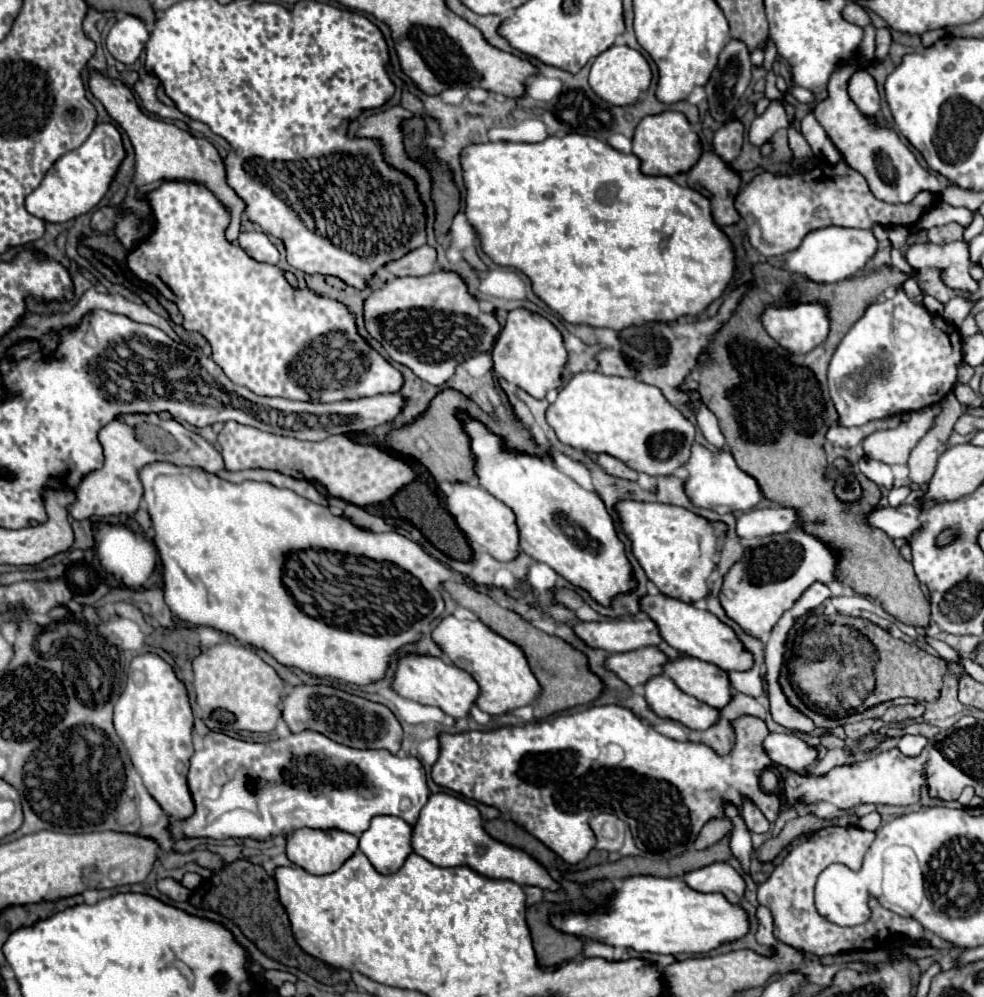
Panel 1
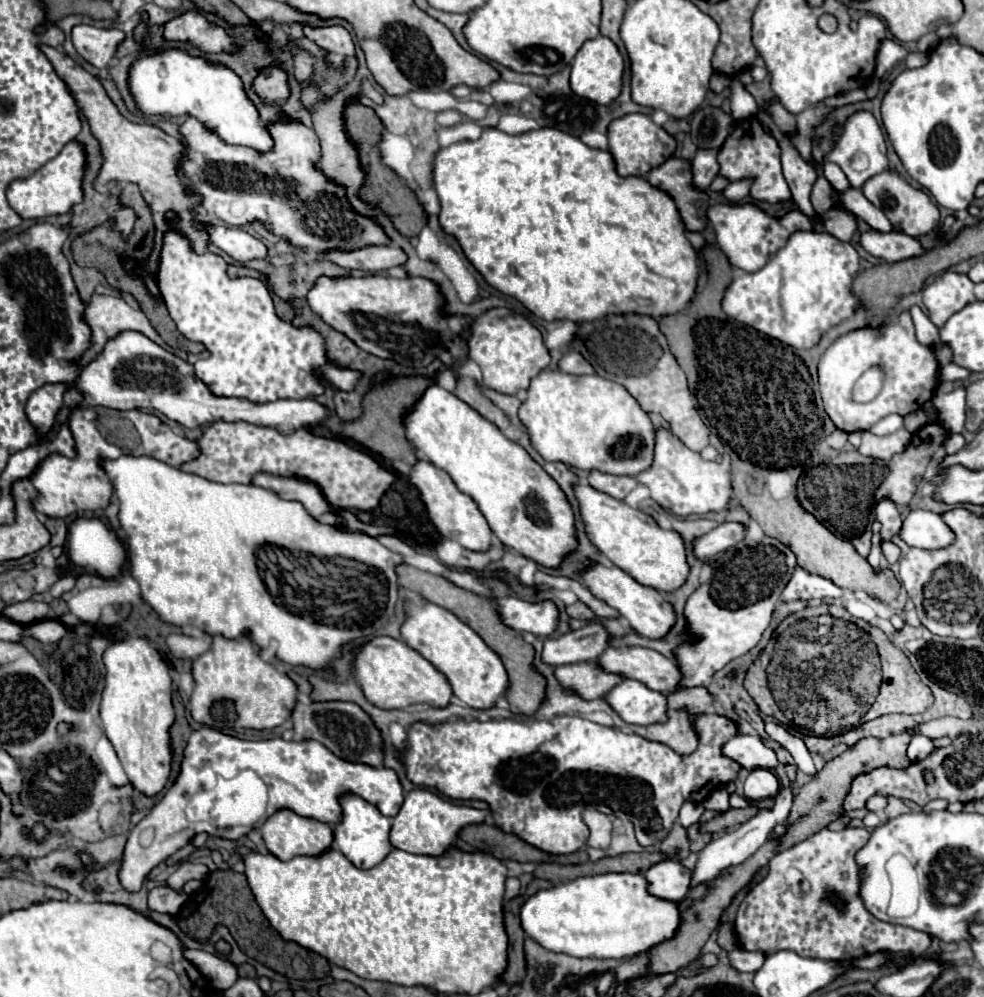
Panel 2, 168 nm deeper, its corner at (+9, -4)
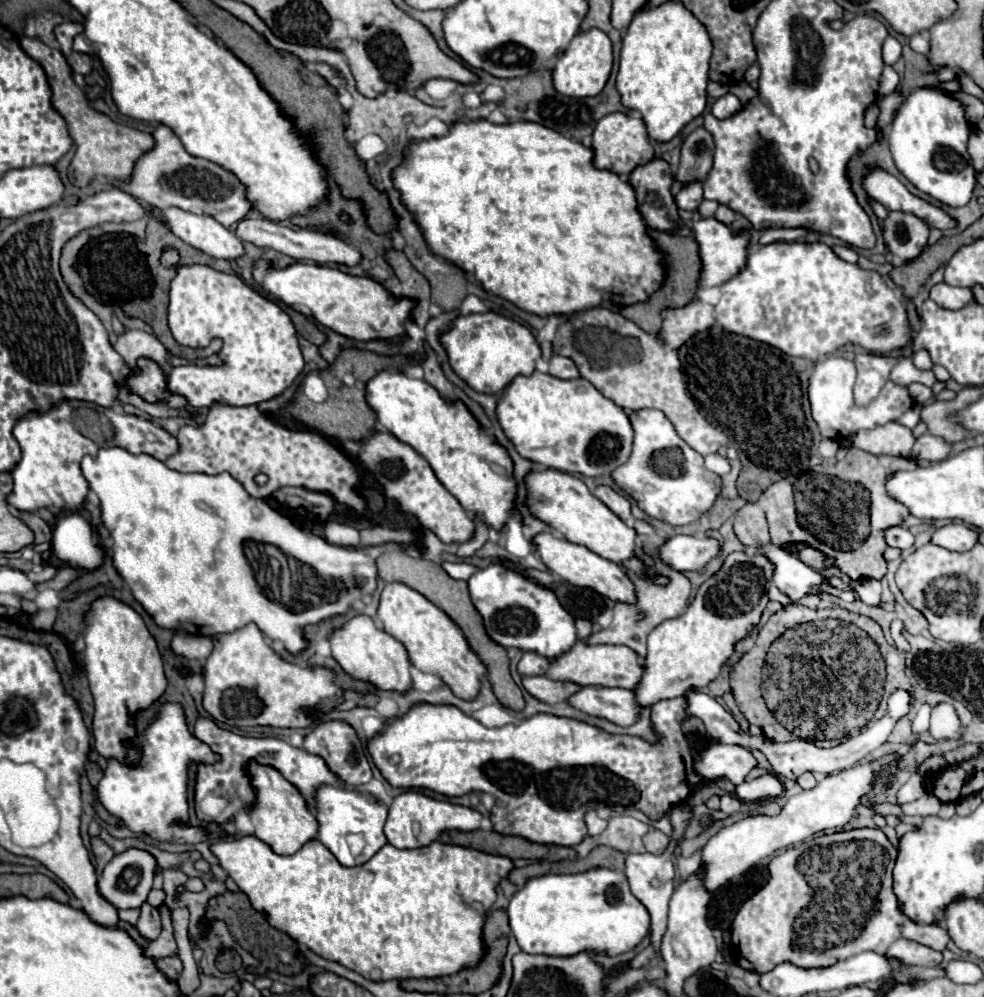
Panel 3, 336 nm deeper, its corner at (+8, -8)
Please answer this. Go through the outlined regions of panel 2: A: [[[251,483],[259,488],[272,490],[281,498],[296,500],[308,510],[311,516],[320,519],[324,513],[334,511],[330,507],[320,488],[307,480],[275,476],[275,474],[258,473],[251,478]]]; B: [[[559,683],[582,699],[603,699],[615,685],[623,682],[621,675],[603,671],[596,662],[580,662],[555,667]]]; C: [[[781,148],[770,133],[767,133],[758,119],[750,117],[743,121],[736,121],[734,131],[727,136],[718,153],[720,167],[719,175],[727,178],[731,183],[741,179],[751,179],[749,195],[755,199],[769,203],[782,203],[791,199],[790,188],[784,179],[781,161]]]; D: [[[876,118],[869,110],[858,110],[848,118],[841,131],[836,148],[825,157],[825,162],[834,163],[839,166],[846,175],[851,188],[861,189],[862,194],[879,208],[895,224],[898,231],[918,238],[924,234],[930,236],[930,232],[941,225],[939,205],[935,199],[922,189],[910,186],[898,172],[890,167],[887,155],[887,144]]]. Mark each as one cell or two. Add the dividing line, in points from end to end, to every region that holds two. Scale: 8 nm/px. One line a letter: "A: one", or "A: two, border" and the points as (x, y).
A: one
B: one
C: one
D: two, border (890, 169), (886, 168), (872, 175), (861, 186), (861, 189)

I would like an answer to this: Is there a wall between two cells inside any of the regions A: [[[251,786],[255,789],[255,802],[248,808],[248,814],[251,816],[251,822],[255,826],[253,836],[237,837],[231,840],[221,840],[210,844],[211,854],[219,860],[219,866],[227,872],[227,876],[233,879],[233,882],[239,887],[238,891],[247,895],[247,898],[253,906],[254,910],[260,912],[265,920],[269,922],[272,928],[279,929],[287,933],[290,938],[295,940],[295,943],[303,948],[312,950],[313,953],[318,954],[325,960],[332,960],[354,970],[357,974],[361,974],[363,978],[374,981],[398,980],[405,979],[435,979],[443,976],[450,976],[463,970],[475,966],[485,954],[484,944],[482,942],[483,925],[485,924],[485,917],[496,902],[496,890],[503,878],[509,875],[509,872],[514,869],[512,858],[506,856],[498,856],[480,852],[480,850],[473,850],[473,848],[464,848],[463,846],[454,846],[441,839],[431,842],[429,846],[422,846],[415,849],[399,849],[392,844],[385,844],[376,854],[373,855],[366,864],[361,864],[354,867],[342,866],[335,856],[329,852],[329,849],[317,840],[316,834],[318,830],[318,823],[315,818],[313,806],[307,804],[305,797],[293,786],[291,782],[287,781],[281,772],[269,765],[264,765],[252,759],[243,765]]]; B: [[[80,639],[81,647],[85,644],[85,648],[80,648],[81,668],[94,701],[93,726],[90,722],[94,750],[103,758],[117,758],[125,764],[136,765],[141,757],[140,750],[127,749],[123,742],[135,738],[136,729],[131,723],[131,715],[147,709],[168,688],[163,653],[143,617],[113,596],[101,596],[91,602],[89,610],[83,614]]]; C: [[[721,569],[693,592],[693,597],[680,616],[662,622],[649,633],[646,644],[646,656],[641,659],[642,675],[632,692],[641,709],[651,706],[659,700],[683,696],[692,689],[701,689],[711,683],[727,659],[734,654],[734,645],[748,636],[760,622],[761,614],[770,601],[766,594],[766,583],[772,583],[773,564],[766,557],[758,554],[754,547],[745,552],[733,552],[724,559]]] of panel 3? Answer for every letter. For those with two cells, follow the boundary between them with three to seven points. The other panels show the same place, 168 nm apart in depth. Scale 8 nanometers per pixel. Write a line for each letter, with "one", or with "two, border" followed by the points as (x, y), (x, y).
A: two, border (254, 836), (264, 841), (277, 853), (284, 855), (292, 853), (307, 840), (316, 837)
B: one
C: one

